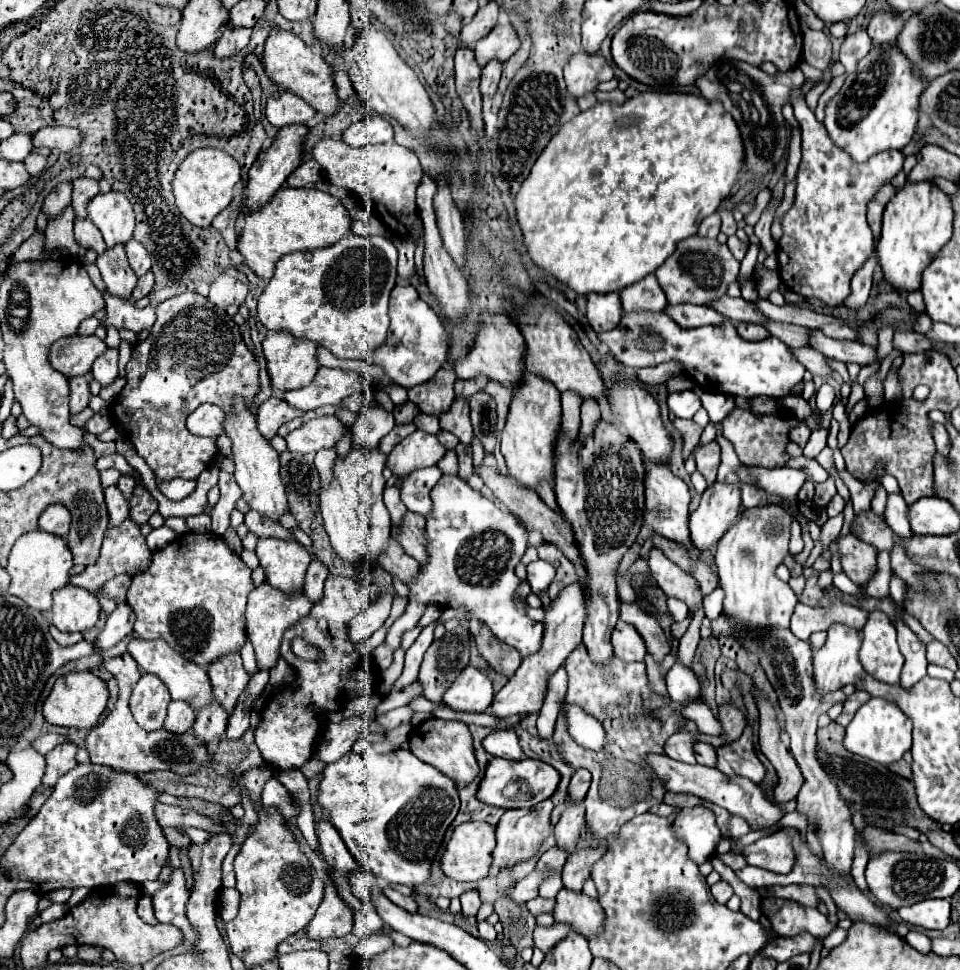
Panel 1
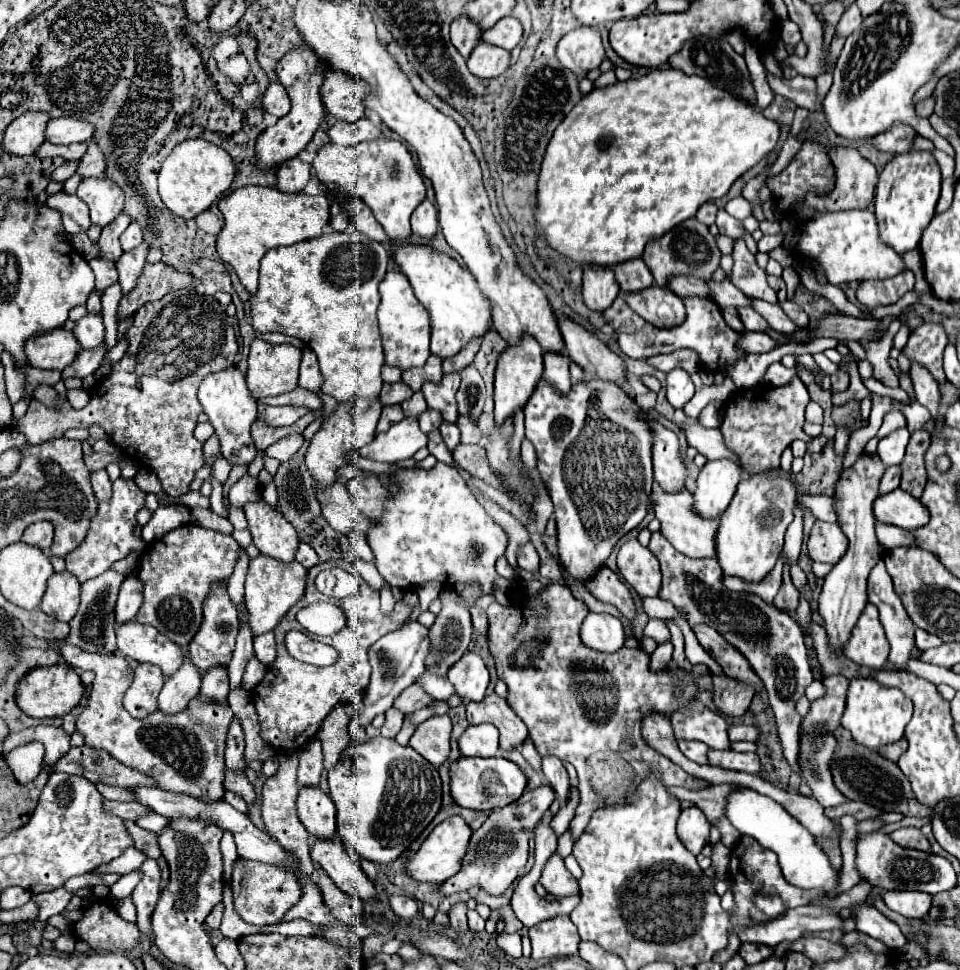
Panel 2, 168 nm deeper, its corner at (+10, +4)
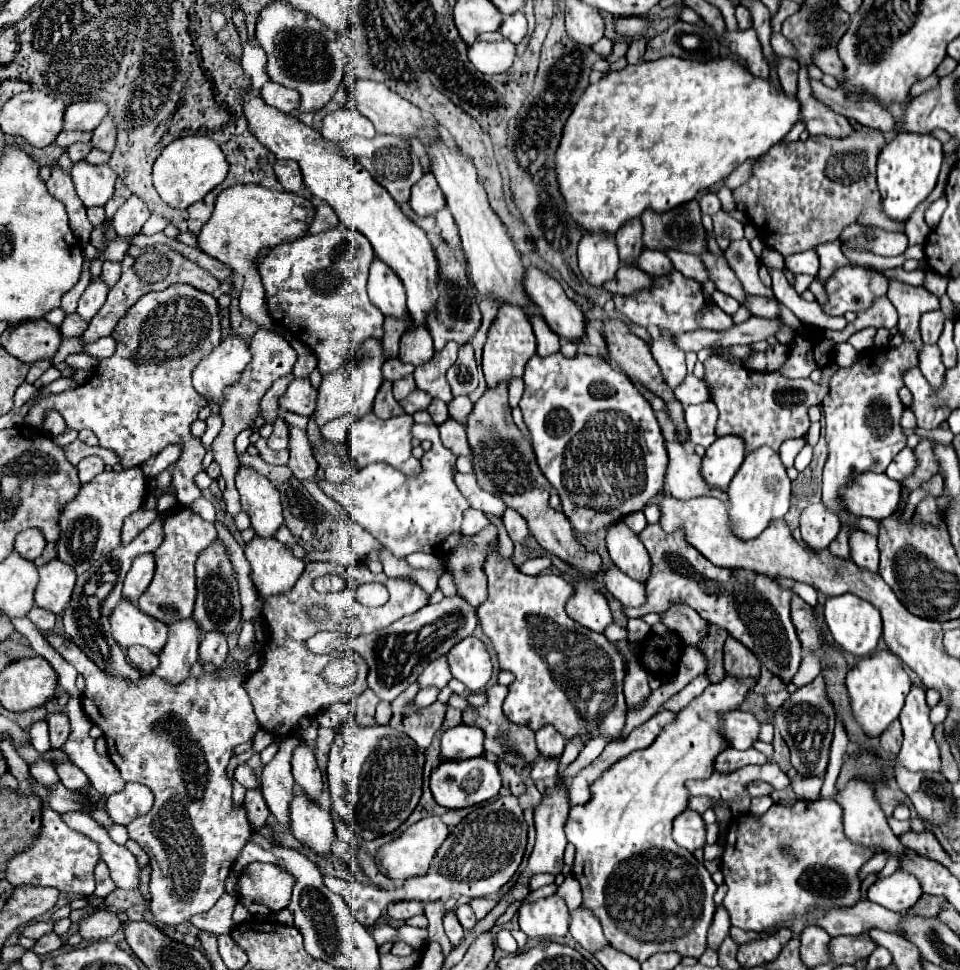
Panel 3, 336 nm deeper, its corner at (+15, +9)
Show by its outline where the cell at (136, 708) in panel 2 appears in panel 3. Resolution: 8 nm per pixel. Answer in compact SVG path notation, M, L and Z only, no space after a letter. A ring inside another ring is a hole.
M132 647L132 649L128 649L128 659L144 675L154 673L154 669L158 665L158 655L152 655L150 649L144 649L144 647Z

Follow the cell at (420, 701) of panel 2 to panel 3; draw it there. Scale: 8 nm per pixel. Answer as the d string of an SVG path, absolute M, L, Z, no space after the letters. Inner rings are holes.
M440 657L436 661L432 661L418 677L418 687L420 689L426 689L426 687L446 687L446 683L452 679L450 675L450 669L448 669L448 663L446 663L446 657Z

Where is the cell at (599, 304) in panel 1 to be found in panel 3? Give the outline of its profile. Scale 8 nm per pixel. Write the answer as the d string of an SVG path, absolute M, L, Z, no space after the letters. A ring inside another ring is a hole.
M584 233L578 245L578 265L584 279L594 287L612 281L620 267L614 237L612 241L604 241L604 237L588 237Z

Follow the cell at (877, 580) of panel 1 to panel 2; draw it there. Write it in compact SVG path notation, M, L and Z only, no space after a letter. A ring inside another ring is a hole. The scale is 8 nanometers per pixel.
M867 602L861 618L857 620L857 626L851 630L843 654L853 662L869 668L881 668L887 662L889 642L879 620L879 610L871 602Z

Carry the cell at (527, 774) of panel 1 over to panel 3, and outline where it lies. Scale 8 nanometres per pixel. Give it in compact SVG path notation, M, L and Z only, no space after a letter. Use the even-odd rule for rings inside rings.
M474 757L464 761L442 761L430 775L430 789L438 805L444 805L448 809L462 809L496 797L502 789L502 775L498 771L498 765L486 757Z

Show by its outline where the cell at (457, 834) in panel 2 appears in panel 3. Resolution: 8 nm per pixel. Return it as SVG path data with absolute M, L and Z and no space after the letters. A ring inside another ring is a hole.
M434 815L434 817L426 817L426 819L420 819L418 823L410 825L402 837L386 843L378 853L376 853L376 863L380 865L380 871L394 879L394 881L406 881L410 877L420 877L420 875L426 875L430 871L430 865L432 865L432 859L438 851L438 847L444 843L444 839L448 837L450 829L444 825L444 821Z

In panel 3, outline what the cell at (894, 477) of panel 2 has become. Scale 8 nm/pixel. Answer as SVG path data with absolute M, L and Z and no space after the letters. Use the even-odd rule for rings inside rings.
M904 447L896 459L888 465L886 469L886 475L894 481L902 481L904 477L908 477L916 467L916 457L914 457L914 451L910 447Z

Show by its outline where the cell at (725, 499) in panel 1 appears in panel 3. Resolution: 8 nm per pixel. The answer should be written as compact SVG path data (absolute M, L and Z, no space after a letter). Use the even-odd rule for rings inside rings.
M718 437L702 457L702 479L724 491L744 461L744 443L740 437Z

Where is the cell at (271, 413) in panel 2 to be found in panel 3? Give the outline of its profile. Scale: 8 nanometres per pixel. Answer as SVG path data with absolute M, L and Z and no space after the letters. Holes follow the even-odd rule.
M294 379L286 393L278 399L282 411L290 411L302 417L310 417L316 407L316 389L312 389L308 379Z

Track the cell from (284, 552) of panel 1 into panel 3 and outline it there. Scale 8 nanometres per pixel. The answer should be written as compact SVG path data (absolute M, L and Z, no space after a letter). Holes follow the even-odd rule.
M242 465L236 475L236 489L240 493L242 511L248 513L256 535L262 539L274 537L284 523L280 495L274 485L254 469Z

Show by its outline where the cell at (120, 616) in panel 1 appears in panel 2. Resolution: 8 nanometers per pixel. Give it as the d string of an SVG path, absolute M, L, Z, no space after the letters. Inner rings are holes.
M129 574L119 590L119 600L117 600L117 608L115 608L117 624L135 620L135 614L141 608L141 602L143 602L141 580L137 574Z

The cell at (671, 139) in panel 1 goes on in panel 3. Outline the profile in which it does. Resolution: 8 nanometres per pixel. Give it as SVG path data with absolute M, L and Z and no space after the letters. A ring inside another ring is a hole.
M664 57L658 61L646 61L640 65L626 65L622 71L604 75L598 83L588 85L578 103L574 105L560 139L560 145L556 149L556 181L560 187L560 195L564 197L568 215L578 223L578 227L586 233L606 233L614 235L624 223L630 219L640 219L646 209L652 209L656 215L664 215L666 211L688 203L700 195L704 189L714 189L720 181L724 181L738 165L742 165L750 157L764 155L772 145L780 143L780 139L794 127L794 123L800 119L798 99L788 97L784 91L774 91L770 81L758 79L746 71L746 67L738 65L732 59L720 59L710 63L698 63L698 61L684 61L680 57Z

